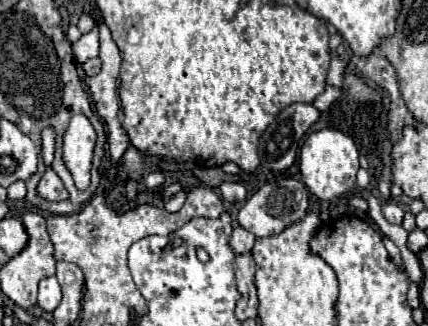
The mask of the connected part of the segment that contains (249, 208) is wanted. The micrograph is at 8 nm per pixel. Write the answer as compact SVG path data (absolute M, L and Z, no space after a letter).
M279 178L277 182L269 182L263 188L259 188L239 210L237 222L241 228L253 232L255 236L273 236L281 230L285 230L289 224L295 224L307 214L307 202L309 202L309 190L303 182L295 178Z

